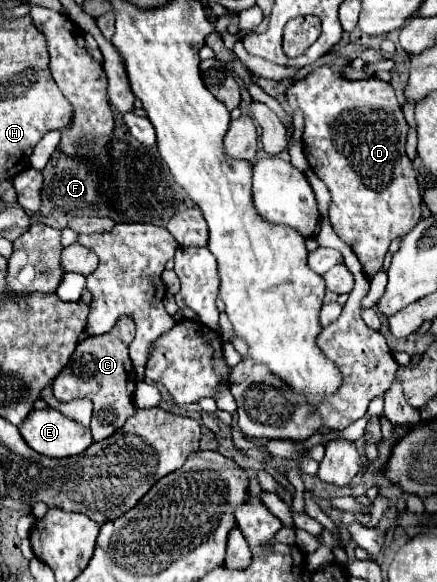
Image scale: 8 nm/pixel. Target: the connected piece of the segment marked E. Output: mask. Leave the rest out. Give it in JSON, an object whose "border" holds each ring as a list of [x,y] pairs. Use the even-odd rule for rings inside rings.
{"border":[[[52,407],[32,411],[20,425],[20,433],[34,451],[48,457],[70,457],[92,443],[88,427]]]}

